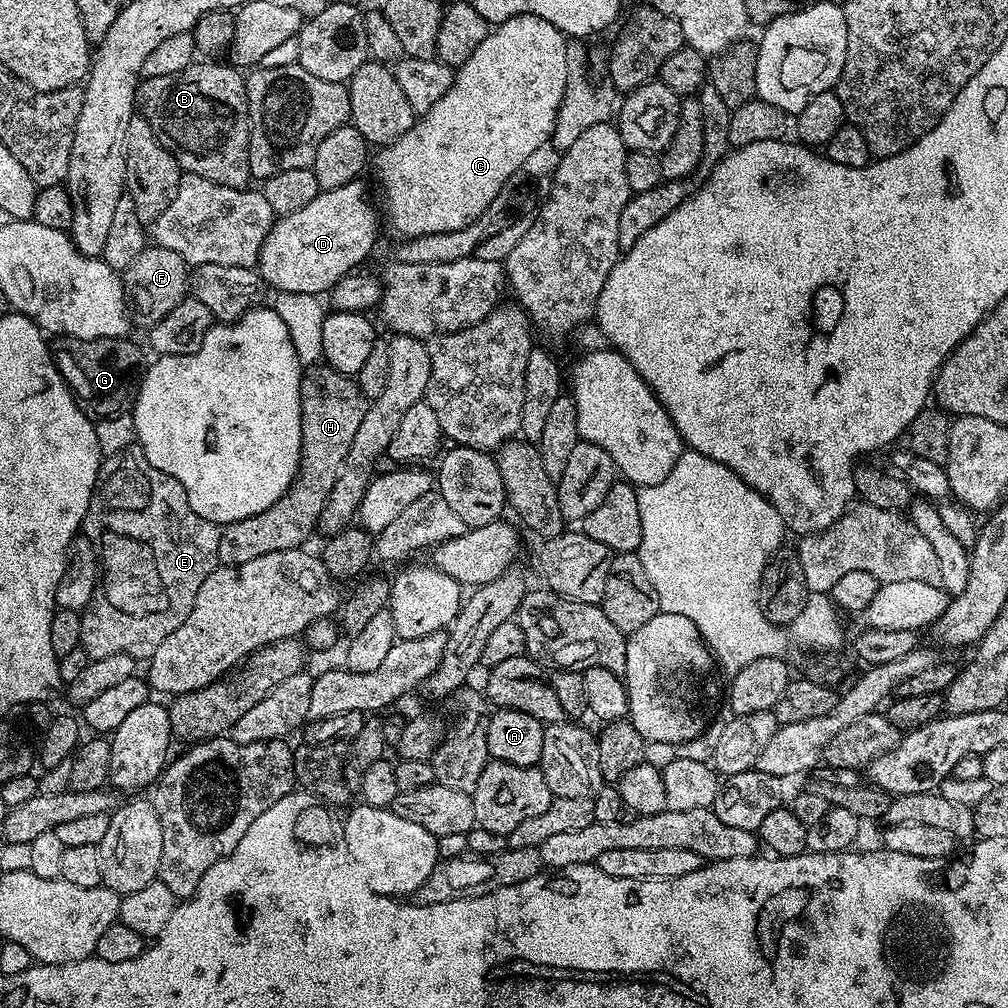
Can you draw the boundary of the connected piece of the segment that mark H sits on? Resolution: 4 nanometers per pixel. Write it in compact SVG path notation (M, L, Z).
M317 362L303 369L300 378L300 417L302 418L302 446L300 447L300 468L292 485L270 506L270 510L262 510L262 514L254 514L250 518L242 518L233 524L223 525L220 541L218 542L218 558L220 564L233 568L242 566L242 562L251 562L261 554L274 554L274 550L290 550L307 545L312 531L317 531L320 515L330 498L330 490L334 490L336 475L340 473L346 454L350 450L350 442L354 442L354 433L366 414L369 401L364 399L362 390L357 386L355 379L335 372L323 362Z

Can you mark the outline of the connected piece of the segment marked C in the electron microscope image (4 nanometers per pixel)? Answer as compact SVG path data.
M524 16L512 17L508 21L495 25L489 31L488 37L480 43L480 51L470 54L464 64L455 69L450 90L434 106L430 106L428 112L423 113L413 124L402 138L398 138L392 144L385 144L375 153L374 168L376 164L376 180L380 183L380 196L384 199L384 208L382 204L382 216L392 227L392 232L397 238L407 238L420 235L438 234L444 231L460 230L466 225L474 222L482 215L483 211L490 206L502 189L503 184L515 172L521 171L523 165L539 150L540 147L547 145L552 138L552 131L555 128L556 116L559 114L559 108L563 102L564 92L567 90L567 48L569 41L565 35L559 32L550 22L543 21L540 17Z

